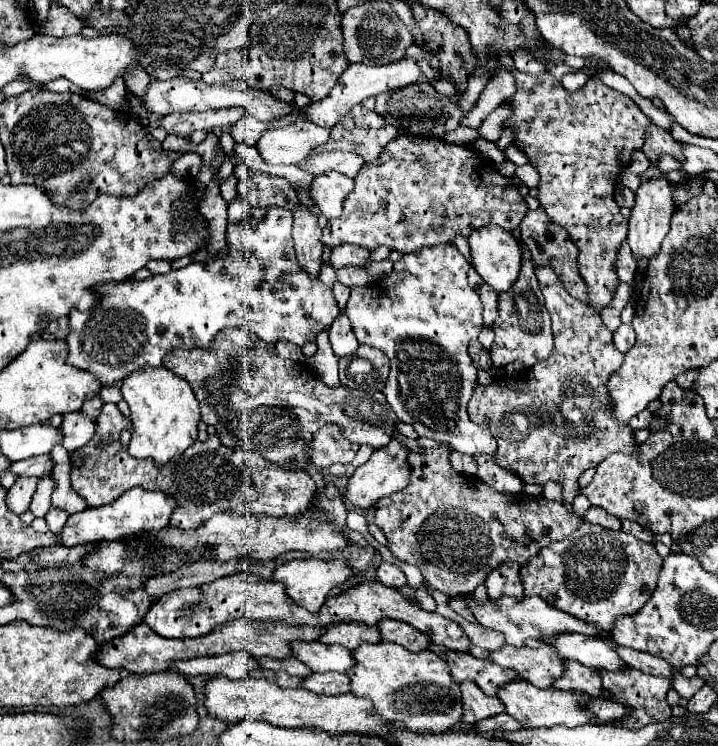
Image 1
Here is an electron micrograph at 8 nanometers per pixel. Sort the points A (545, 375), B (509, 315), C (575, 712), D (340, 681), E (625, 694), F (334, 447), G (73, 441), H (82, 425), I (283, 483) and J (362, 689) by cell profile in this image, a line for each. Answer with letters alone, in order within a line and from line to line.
A
B
C
D
E
F
G H
I
J

